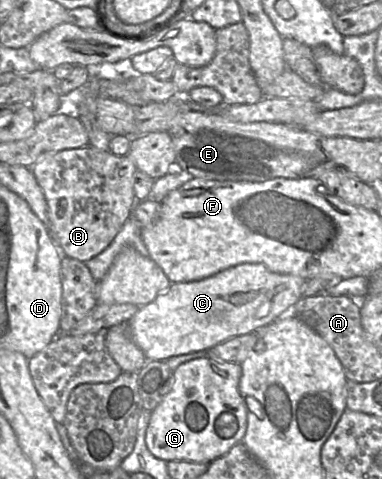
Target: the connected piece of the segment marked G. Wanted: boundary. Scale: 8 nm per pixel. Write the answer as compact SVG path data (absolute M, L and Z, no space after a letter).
M209 356L182 363L174 371L174 385L151 412L146 446L155 457L170 461L211 463L243 441L248 416L239 391L242 367Z

